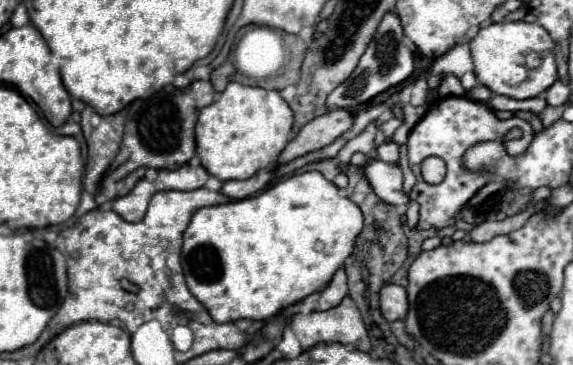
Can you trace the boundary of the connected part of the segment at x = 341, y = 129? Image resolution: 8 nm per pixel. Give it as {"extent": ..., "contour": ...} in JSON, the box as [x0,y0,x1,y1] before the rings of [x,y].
{"extent":[278,109,354,165],"contour":[[[330,109],[328,113],[312,119],[302,127],[302,131],[292,139],[282,155],[278,157],[278,163],[284,165],[296,157],[302,157],[310,151],[318,151],[326,145],[330,145],[334,139],[338,139],[342,133],[346,133],[354,125],[354,115],[348,109]]]}

